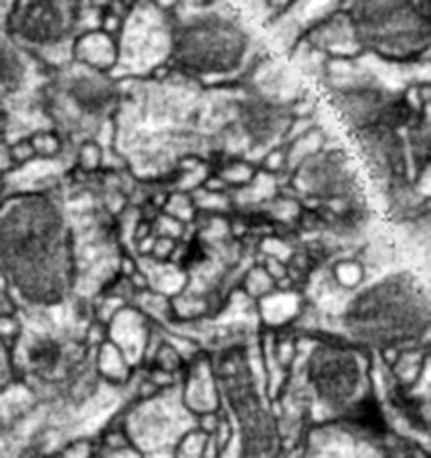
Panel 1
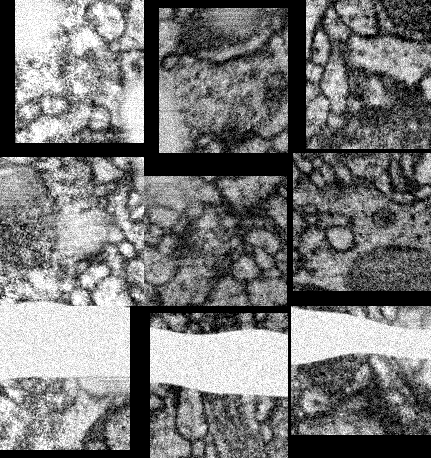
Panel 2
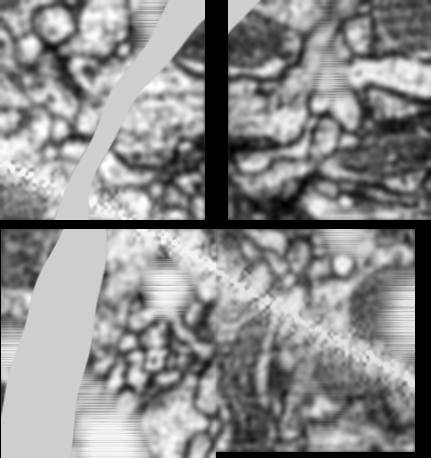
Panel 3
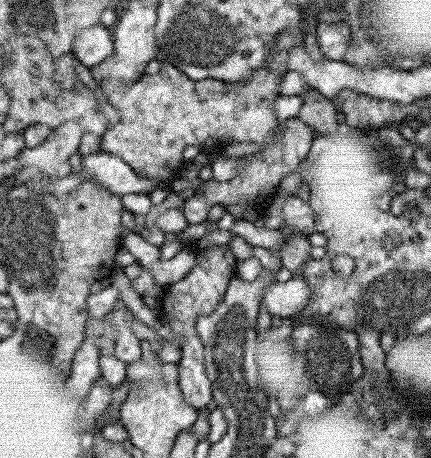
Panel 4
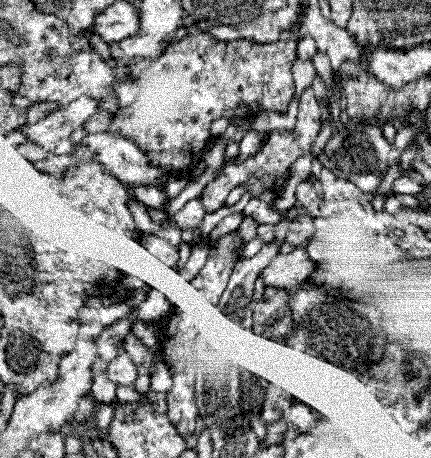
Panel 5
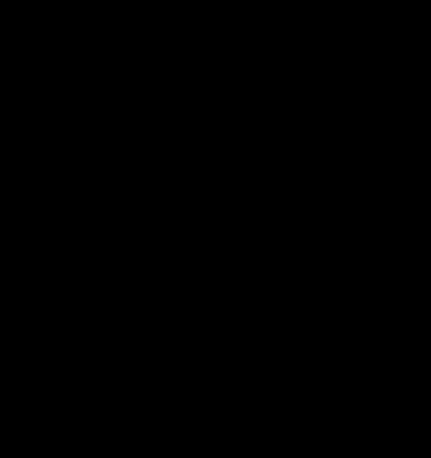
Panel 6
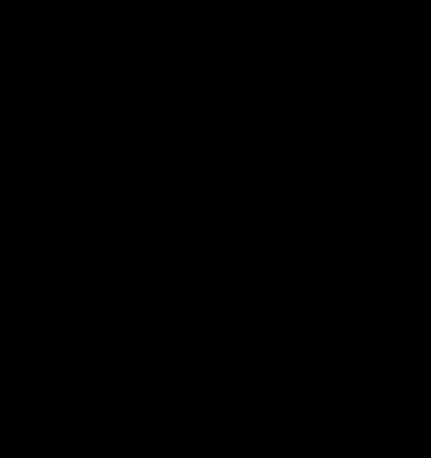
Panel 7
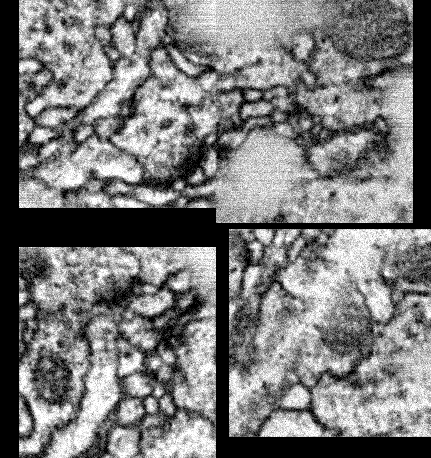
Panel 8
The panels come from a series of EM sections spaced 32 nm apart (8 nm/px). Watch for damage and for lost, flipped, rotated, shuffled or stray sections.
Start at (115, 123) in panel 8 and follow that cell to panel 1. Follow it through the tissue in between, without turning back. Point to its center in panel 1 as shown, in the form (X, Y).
(89, 161)

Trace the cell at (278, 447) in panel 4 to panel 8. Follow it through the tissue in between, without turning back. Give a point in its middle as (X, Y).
(297, 397)

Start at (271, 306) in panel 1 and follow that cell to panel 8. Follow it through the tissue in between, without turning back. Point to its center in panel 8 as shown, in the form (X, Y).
(313, 278)

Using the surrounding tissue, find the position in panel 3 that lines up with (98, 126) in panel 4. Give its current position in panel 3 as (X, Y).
(68, 108)

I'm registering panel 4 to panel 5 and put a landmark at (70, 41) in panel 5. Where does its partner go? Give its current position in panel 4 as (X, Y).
(53, 63)

